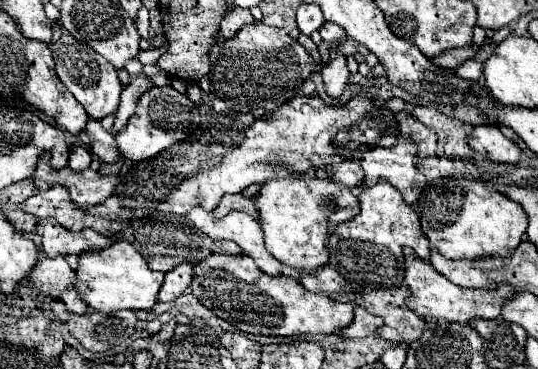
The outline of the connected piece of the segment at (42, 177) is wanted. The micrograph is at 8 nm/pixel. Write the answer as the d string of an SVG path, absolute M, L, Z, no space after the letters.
M43 153L33 173L33 181L39 191L51 189L53 185L63 185L69 191L71 201L79 209L87 209L111 197L111 191L119 179L115 175L99 175L93 169L73 173L73 169L63 167L53 171L53 167L49 167L49 153Z

